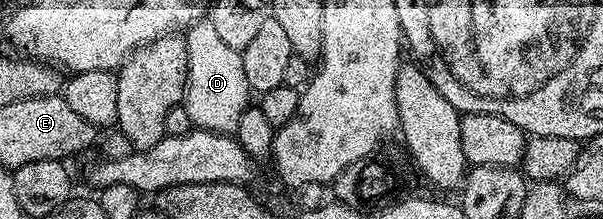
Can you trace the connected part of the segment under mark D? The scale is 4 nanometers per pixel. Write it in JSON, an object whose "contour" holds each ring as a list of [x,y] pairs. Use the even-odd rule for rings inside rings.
{"contour":[[[203,19],[185,32],[188,47],[188,79],[184,104],[191,126],[213,133],[237,134],[240,115],[251,104],[252,90],[244,75],[244,59],[239,50],[220,40],[216,27]]]}

